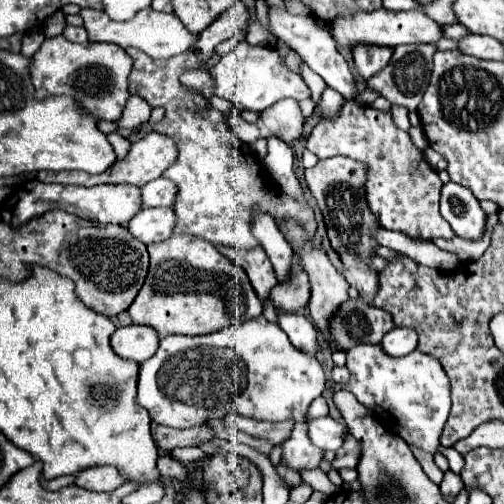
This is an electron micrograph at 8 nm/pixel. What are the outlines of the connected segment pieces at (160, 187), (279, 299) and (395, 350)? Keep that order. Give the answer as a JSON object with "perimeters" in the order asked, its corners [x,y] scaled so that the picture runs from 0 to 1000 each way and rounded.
{"perimeters":[[[[313,351],[282,371],[282,411],[337,411],[349,395],[349,367]]],[[[603,538],[575,542],[571,558],[552,562],[540,573],[536,593],[540,593],[544,609],[552,609],[560,617],[575,617],[575,621],[599,617],[615,593],[615,565],[611,565],[607,542]]],[[[798,649],[798,653],[778,653],[774,661],[766,661],[754,685],[762,700],[770,700],[774,708],[802,708],[825,692],[825,681],[829,681],[825,661],[810,649]]]]}

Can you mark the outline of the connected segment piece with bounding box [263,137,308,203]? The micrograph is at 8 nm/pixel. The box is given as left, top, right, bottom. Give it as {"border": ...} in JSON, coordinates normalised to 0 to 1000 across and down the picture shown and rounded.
{"border":[[[534,272],[530,280],[532,304],[522,317],[524,339],[556,375],[563,375],[567,387],[575,387],[579,395],[587,391],[595,403],[611,403],[603,375],[595,371],[595,359],[587,355],[579,335],[583,323],[579,296],[550,272]]]}

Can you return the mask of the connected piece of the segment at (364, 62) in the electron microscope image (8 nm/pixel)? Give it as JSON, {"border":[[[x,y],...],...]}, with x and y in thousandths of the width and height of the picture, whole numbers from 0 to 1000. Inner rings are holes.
{"border":[[[698,97],[702,101],[702,133],[710,149],[722,157],[742,153],[742,145],[758,141],[778,113],[778,97]]]}

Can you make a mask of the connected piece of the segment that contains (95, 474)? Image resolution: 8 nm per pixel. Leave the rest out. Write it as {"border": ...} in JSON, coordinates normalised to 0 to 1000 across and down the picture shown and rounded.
{"border":[[[222,927],[206,931],[167,931],[151,942],[147,962],[175,970],[175,974],[226,974],[246,958],[246,946],[230,938]]]}

